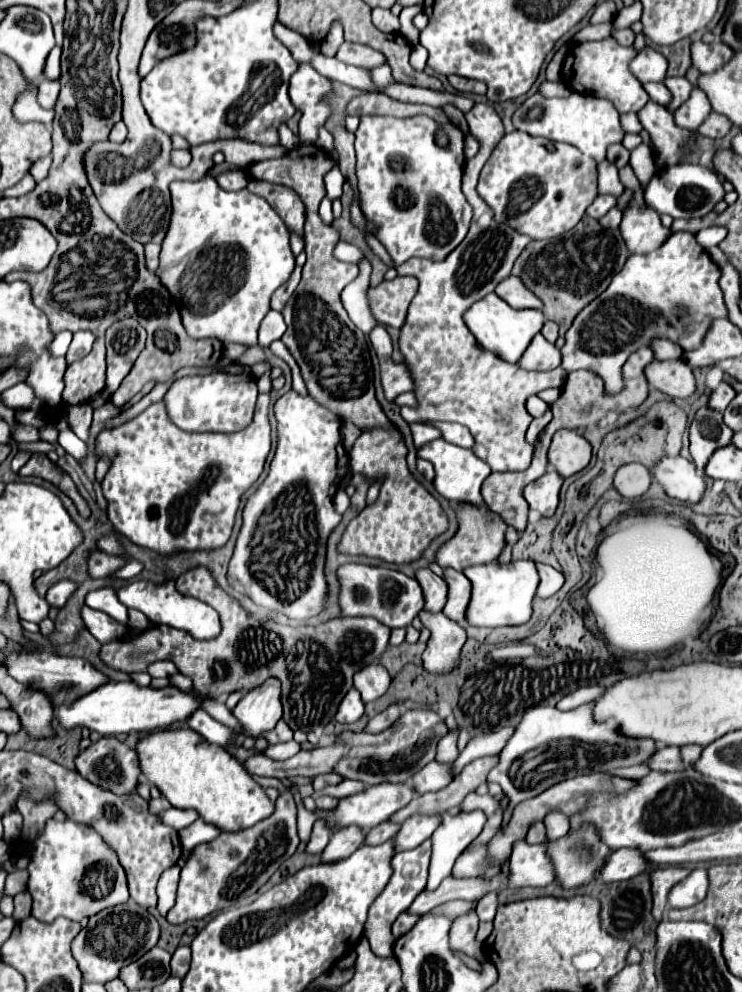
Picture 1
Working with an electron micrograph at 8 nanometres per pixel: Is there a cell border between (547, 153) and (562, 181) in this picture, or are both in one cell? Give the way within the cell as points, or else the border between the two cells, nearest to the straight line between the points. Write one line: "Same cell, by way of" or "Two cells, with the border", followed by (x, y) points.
Same cell, by way of (555, 168)

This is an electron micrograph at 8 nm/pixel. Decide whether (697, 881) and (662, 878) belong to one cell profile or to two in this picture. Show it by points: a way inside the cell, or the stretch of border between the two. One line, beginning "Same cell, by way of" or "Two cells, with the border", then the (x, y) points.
Two cells, with the border (670, 908), (668, 896), (671, 889), (691, 874), (691, 868)

